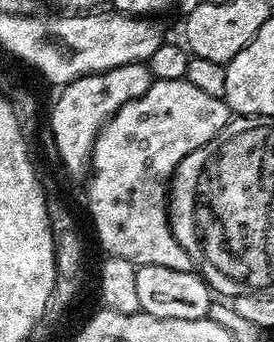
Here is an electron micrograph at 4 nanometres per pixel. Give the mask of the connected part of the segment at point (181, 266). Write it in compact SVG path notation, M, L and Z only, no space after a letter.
M181 78L180 80L156 80L150 85L148 92L144 92L144 94L136 100L124 104L106 121L106 123L104 123L104 125L102 125L102 131L96 136L94 147L90 153L88 181L85 185L87 184L86 202L90 205L90 218L94 221L94 230L98 233L98 242L106 249L105 253L109 255L109 257L123 258L124 260L134 263L137 267L144 265L159 265L184 273L188 273L195 269L194 261L188 256L188 252L184 252L184 248L176 240L176 236L170 227L168 187L170 185L170 179L174 177L174 169L178 167L180 160L184 160L184 156L188 156L196 148L208 144L208 140L212 140L212 136L219 134L223 128L230 123L231 117L232 111L223 99L217 98L216 96L207 96L206 93L200 92L200 88L194 87L192 83L186 81L185 78Z

